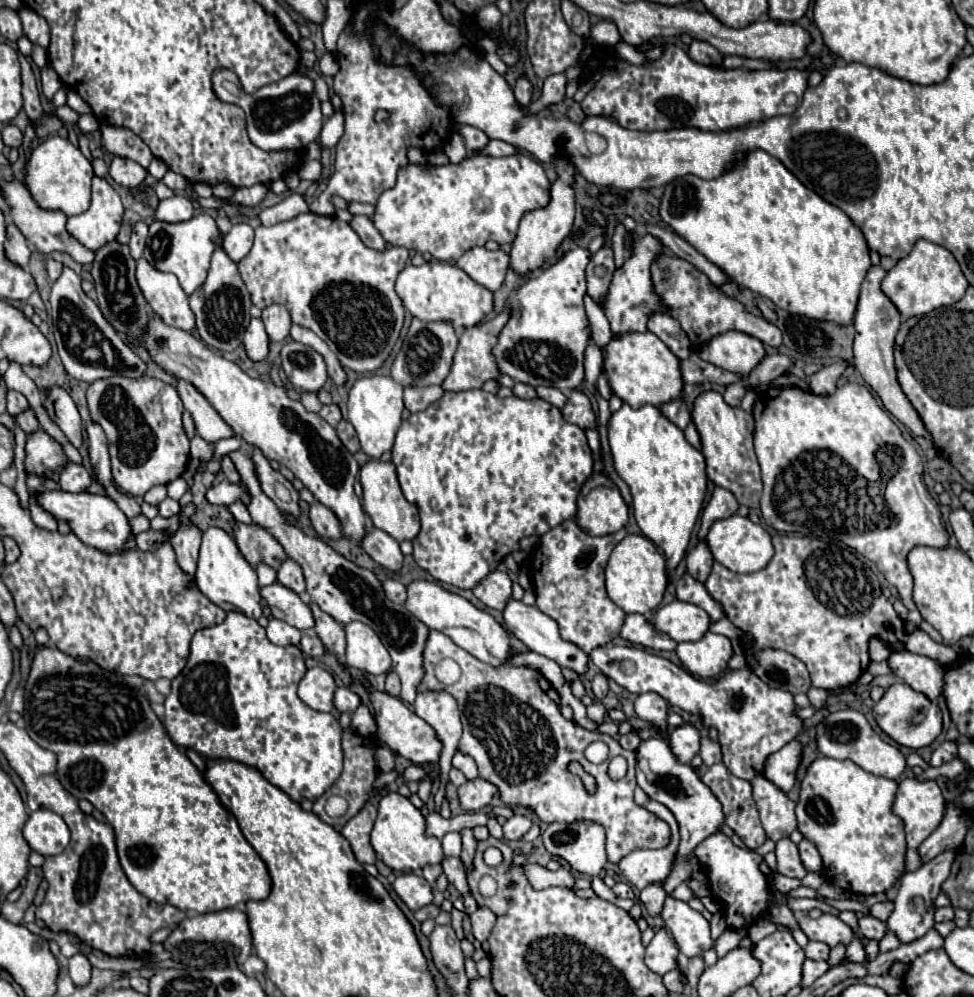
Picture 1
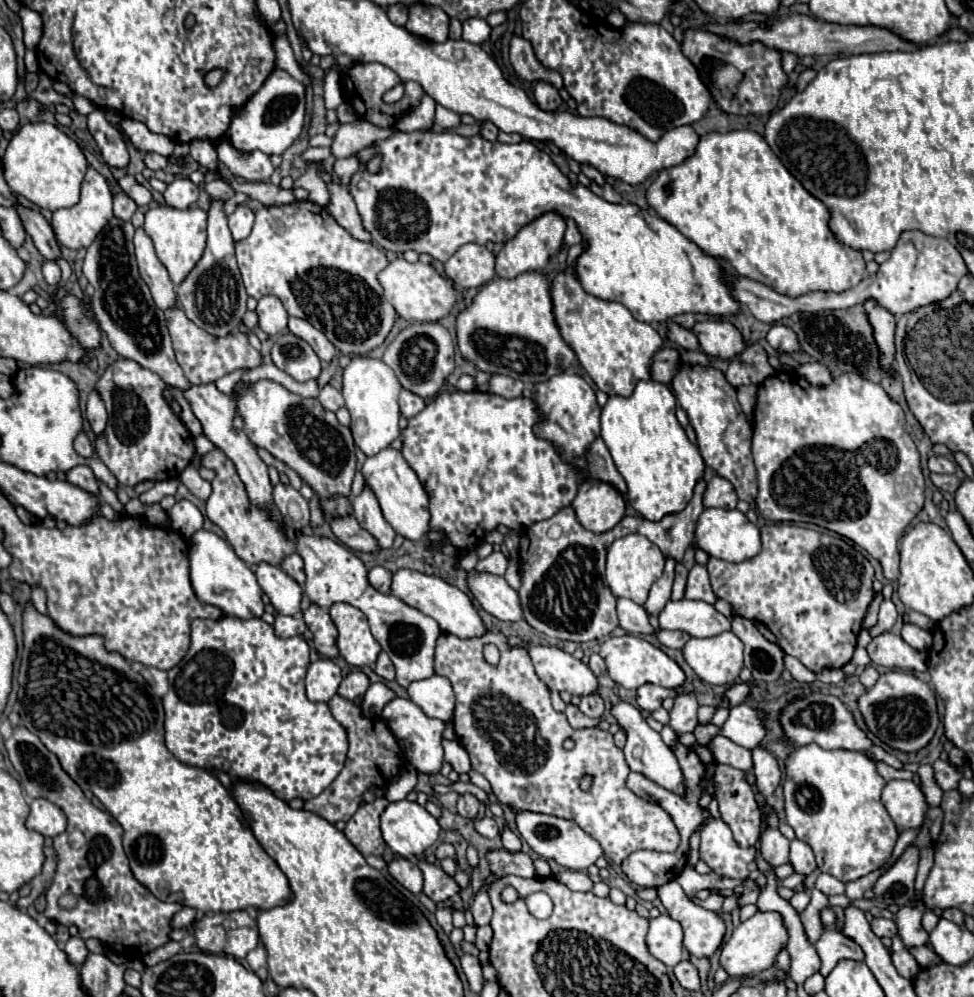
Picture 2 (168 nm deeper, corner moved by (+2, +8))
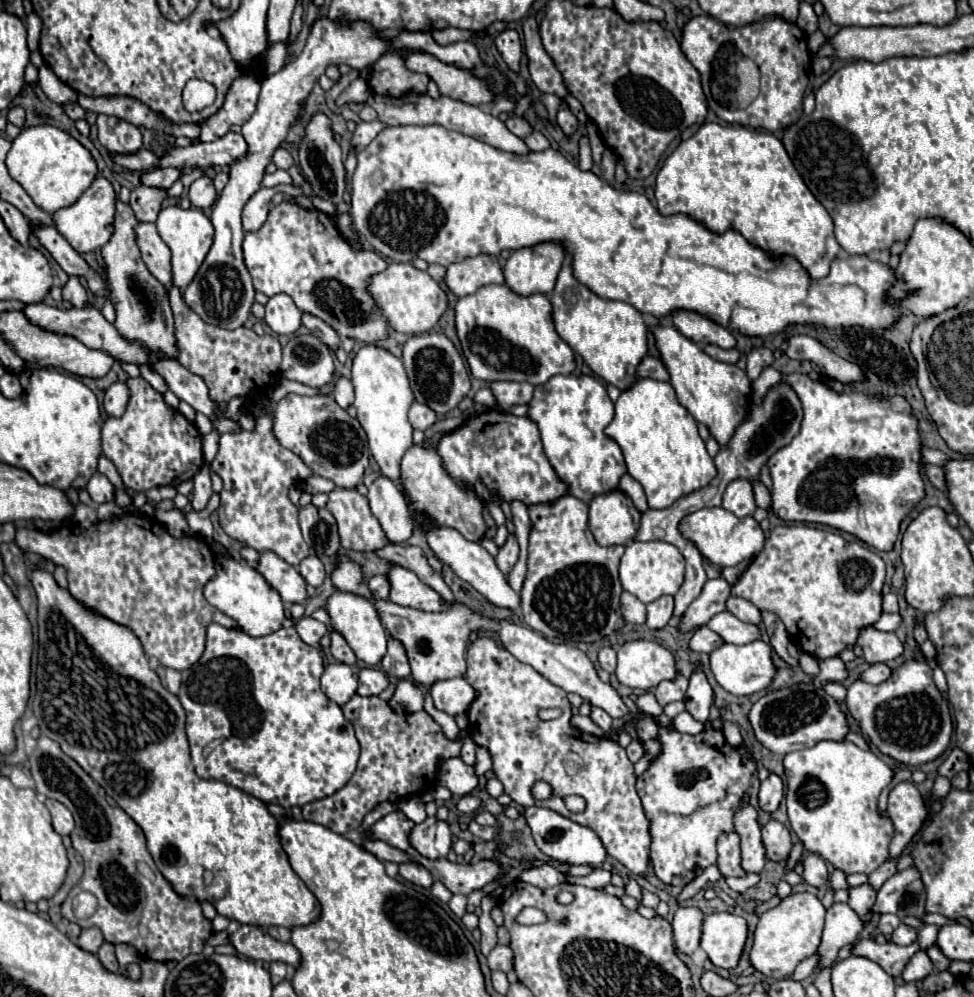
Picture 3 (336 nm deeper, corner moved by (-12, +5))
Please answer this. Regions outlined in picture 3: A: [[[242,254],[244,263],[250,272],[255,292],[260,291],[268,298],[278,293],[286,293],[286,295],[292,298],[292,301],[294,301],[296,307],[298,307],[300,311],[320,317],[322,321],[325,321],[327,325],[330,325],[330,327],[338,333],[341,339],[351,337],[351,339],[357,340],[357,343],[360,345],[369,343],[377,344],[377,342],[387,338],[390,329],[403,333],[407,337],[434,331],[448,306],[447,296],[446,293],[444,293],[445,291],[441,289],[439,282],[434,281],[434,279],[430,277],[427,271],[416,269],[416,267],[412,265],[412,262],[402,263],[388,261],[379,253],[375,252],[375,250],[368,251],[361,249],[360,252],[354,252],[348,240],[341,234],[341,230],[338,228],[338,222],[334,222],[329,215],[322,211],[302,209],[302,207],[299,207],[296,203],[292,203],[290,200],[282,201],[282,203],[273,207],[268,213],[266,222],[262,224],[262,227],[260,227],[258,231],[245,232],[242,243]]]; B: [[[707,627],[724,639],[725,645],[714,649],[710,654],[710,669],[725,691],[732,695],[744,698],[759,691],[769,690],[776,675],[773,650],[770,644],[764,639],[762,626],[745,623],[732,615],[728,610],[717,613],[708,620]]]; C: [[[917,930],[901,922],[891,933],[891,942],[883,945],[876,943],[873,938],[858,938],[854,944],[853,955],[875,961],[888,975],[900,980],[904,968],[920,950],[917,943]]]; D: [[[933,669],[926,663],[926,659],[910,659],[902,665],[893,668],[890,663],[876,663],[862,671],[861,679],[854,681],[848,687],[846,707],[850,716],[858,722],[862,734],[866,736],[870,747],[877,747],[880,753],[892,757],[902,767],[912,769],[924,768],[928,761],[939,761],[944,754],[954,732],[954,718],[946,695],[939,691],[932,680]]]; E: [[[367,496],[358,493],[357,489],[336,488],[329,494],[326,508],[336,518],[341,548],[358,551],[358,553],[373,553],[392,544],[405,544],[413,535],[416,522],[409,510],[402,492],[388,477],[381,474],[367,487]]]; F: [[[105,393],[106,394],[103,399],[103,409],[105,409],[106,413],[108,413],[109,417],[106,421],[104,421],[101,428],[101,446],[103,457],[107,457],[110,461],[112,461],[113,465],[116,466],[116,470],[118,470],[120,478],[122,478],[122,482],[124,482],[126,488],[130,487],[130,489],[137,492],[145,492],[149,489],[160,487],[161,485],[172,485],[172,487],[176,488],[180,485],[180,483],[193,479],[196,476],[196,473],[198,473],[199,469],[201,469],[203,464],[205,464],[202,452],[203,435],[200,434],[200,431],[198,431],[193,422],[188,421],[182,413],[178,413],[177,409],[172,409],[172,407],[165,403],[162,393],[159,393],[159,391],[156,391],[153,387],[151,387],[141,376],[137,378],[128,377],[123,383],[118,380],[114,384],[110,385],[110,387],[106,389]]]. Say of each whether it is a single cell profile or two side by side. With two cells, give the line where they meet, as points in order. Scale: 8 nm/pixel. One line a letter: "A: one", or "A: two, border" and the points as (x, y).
A: two, border (388, 261), (382, 270), (369, 278), (367, 291), (390, 328)
B: two, border (763, 639), (751, 640), (745, 644), (725, 643)
C: two, border (890, 942), (900, 945), (916, 942)
D: two, border (892, 667), (889, 675), (879, 683), (860, 680)
E: two, border (367, 496), (371, 512), (381, 526), (383, 533), (391, 541)
F: two, border (126, 382), (130, 396), (125, 410), (120, 416), (109, 416)

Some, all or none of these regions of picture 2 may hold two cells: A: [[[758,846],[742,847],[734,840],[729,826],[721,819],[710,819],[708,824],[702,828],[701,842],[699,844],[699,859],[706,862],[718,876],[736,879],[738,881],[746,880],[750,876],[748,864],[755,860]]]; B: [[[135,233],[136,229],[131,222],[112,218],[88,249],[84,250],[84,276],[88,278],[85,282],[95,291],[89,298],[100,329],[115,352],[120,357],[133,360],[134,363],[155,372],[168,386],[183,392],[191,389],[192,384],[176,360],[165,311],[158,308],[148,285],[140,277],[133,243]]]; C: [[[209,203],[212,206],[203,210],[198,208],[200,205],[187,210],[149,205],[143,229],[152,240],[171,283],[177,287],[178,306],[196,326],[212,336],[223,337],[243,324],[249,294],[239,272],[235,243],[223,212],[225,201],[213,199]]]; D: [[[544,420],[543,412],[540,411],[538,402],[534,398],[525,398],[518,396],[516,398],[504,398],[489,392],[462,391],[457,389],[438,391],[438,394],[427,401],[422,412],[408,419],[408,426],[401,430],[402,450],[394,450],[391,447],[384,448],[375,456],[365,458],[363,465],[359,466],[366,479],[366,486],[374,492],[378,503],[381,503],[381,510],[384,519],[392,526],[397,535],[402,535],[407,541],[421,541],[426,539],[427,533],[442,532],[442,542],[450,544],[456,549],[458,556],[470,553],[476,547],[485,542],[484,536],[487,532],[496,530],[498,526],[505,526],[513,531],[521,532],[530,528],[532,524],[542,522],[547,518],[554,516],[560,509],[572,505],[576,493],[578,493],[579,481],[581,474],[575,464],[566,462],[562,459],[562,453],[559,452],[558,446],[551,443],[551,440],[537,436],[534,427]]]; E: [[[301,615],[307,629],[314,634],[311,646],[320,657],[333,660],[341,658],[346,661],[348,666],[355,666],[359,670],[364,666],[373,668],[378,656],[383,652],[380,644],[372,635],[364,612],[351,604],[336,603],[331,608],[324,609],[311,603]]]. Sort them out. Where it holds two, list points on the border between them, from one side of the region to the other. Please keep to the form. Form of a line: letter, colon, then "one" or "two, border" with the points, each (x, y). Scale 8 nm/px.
A: one
B: one
C: two, border (207, 208), (206, 240), (203, 252), (177, 287)
D: two, border (401, 451), (401, 456), (417, 476), (427, 495), (429, 529)
E: two, border (329, 609), (330, 618), (337, 629), (335, 643), (340, 657)

